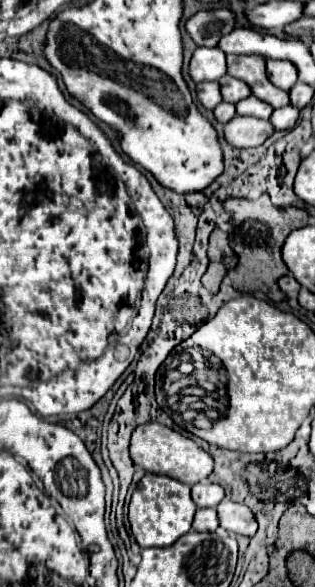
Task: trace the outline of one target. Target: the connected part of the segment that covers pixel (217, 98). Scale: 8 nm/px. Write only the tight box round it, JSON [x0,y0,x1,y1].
[195,81,221,111]

